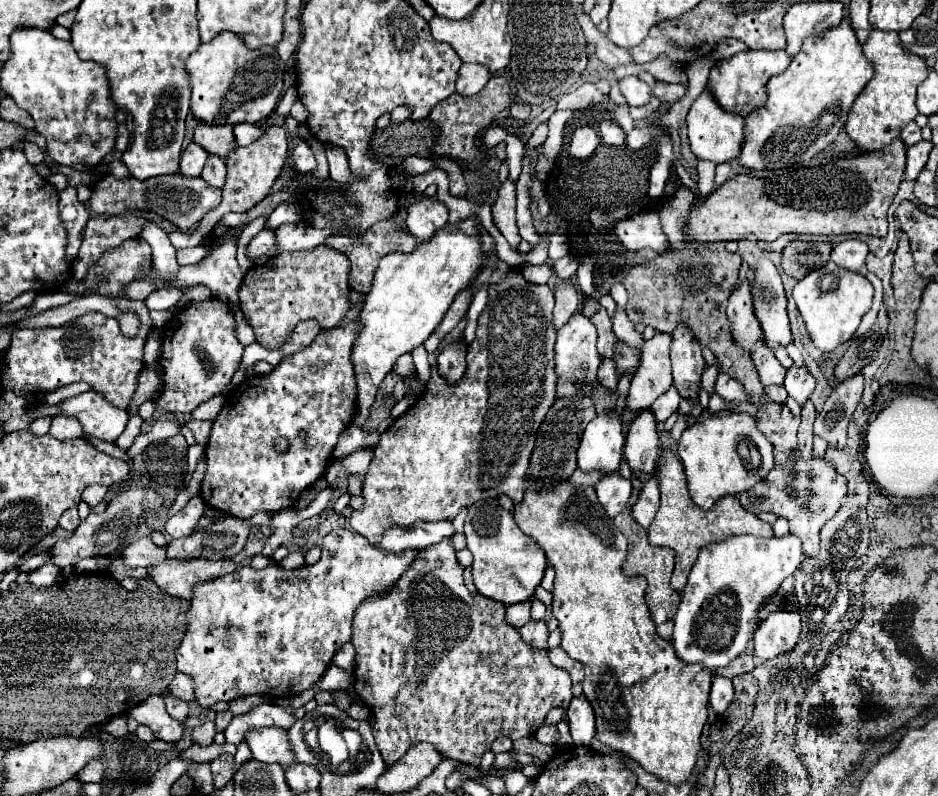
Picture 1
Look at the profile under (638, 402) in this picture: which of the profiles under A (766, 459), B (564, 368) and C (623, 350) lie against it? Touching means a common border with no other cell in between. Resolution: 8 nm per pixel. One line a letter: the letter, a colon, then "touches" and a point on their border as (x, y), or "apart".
A: apart
B: apart
C: touches (639, 362)

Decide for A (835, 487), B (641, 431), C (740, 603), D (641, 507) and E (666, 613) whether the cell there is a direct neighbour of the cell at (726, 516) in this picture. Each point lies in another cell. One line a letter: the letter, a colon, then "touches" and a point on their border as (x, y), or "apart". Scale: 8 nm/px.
A: touches (743, 507)
B: touches (657, 465)
C: touches (720, 542)
D: touches (660, 500)
E: touches (674, 559)

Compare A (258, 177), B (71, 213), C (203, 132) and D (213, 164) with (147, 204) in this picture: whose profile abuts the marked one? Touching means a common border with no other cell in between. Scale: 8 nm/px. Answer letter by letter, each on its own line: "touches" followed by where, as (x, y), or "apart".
A: touches (204, 216)
B: touches (89, 208)
C: apart
D: touches (209, 183)

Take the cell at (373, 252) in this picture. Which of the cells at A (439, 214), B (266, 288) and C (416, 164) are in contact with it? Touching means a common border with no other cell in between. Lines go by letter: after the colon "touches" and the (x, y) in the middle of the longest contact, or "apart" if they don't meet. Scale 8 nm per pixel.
A: touches (411, 234)
B: touches (346, 259)
C: apart

